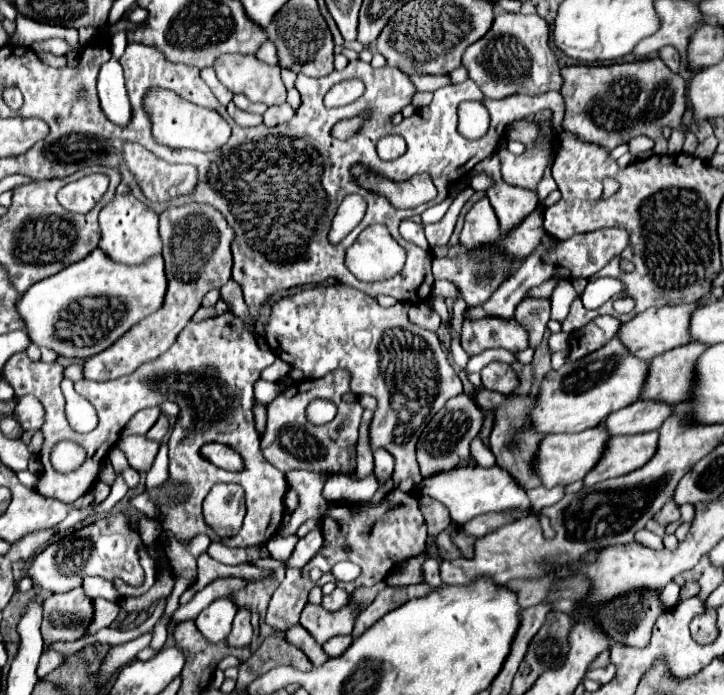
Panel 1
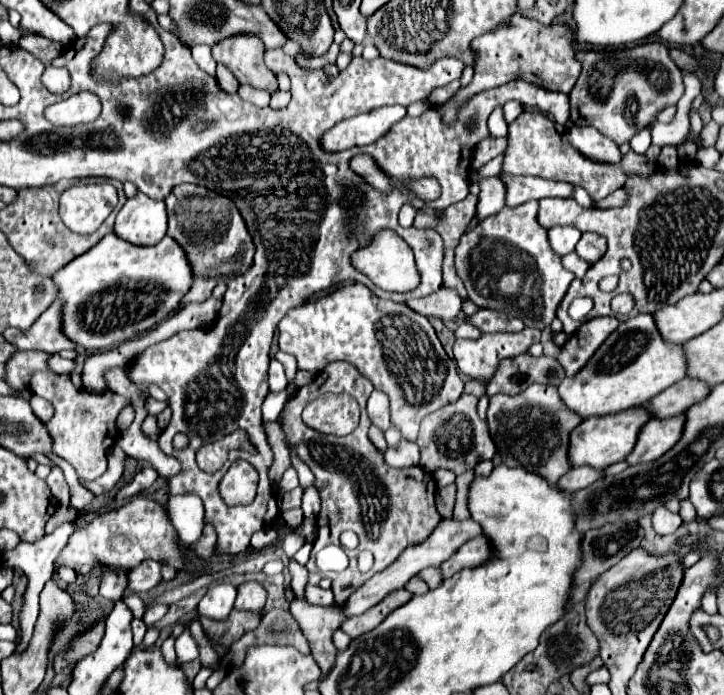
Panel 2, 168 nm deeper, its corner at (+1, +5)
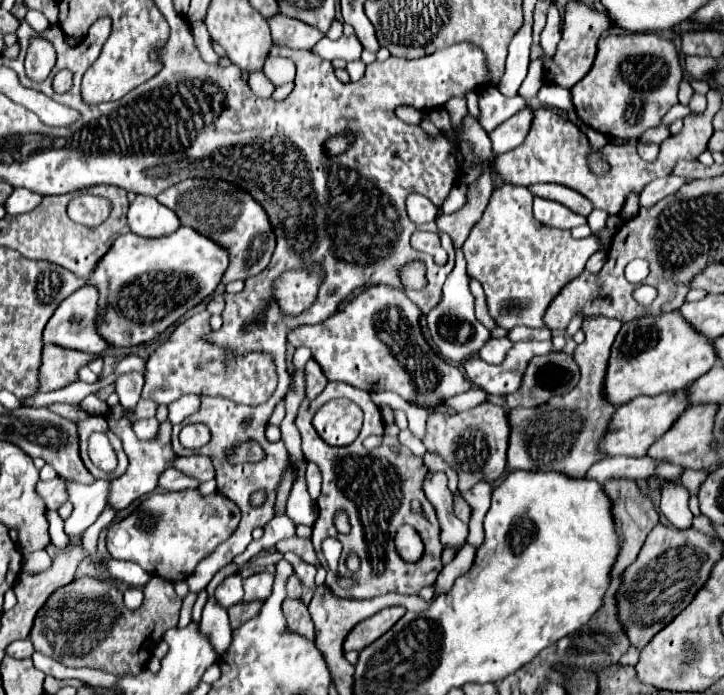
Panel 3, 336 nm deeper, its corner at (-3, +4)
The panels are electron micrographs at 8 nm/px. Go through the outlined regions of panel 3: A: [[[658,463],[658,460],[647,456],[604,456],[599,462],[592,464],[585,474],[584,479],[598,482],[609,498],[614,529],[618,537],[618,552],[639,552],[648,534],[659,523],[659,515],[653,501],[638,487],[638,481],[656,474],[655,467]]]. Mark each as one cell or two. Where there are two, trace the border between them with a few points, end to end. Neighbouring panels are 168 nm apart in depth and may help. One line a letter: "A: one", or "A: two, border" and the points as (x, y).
A: two, border (637, 481), (623, 478), (610, 479), (601, 486)

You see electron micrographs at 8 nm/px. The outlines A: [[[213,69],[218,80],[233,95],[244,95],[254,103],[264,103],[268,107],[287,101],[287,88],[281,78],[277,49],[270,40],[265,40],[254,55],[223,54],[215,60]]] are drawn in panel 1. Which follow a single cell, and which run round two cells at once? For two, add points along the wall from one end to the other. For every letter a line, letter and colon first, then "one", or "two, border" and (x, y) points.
A: two, border (252, 55), (264, 62), (278, 65)

